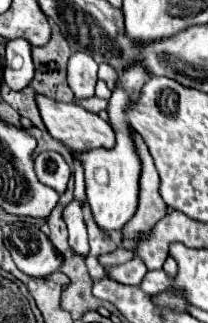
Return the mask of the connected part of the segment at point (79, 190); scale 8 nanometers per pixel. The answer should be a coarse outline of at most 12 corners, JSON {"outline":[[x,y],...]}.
{"outline":[[77,159],[74,198],[86,203],[84,169]]}

